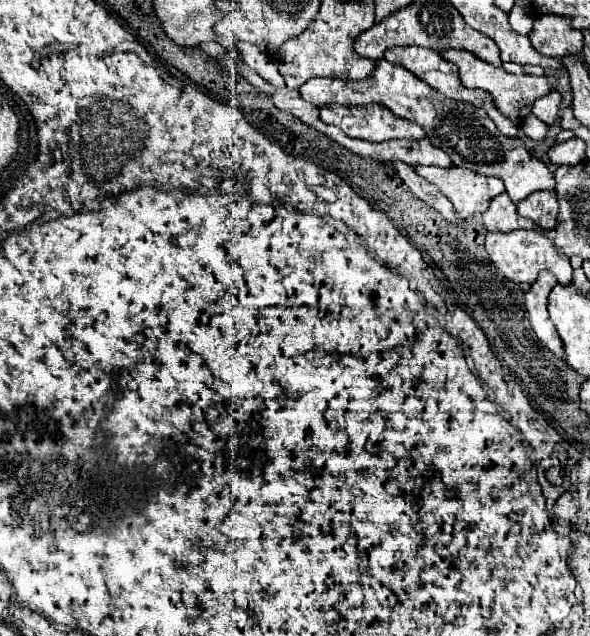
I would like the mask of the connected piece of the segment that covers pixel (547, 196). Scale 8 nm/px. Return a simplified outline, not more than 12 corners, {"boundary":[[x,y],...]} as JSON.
{"boundary":[[537,191],[517,203],[517,213],[543,229],[557,223],[553,191]]}

